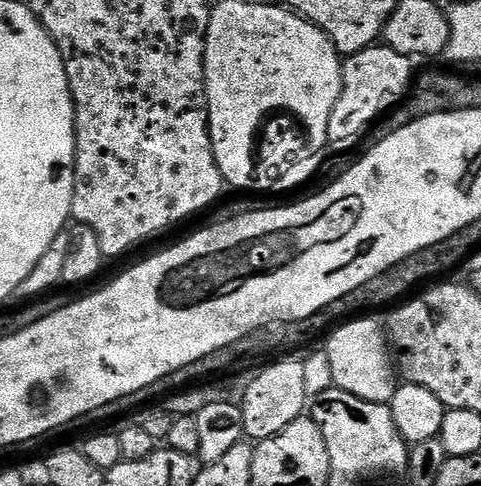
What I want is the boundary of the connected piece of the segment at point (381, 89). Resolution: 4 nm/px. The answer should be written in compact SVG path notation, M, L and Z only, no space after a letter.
M374 45L359 53L348 56L341 64L341 92L339 101L335 101L335 109L331 109L331 121L327 125L327 137L330 144L345 147L352 139L366 134L384 116L392 112L408 96L409 88L415 78L414 60L403 53L395 53L395 49L384 45Z

